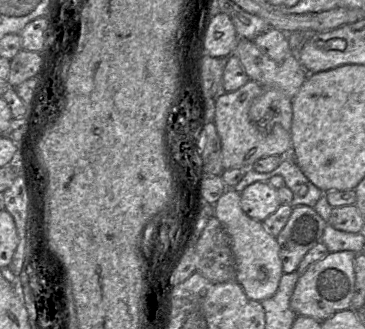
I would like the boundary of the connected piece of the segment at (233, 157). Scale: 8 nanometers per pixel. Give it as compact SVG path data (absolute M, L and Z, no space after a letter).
M250 79L239 89L226 92L217 99L214 122L221 141L221 157L224 170L250 169L262 157L291 153L291 130L285 130L280 123L275 123L271 128L265 128L265 131L261 131L249 120L250 104L262 92L263 87Z

